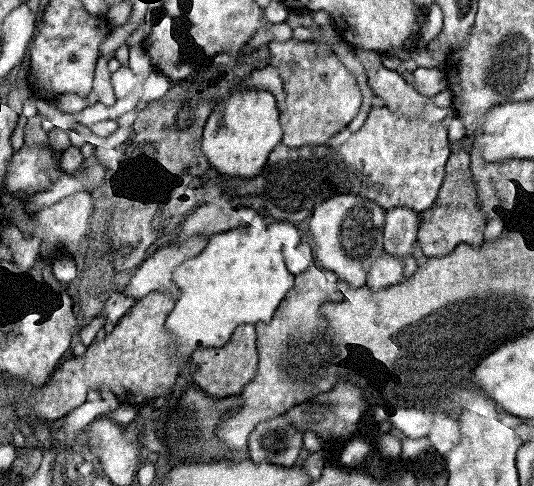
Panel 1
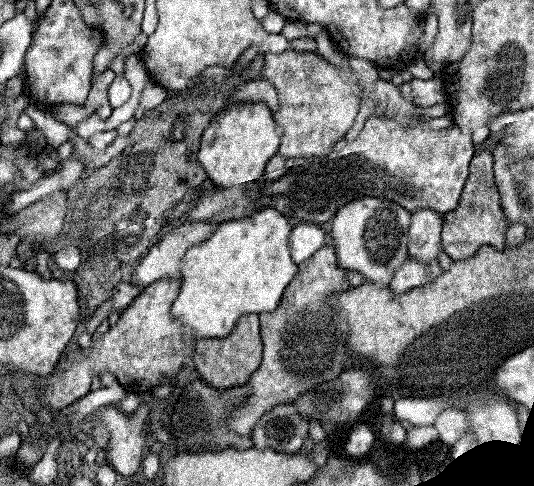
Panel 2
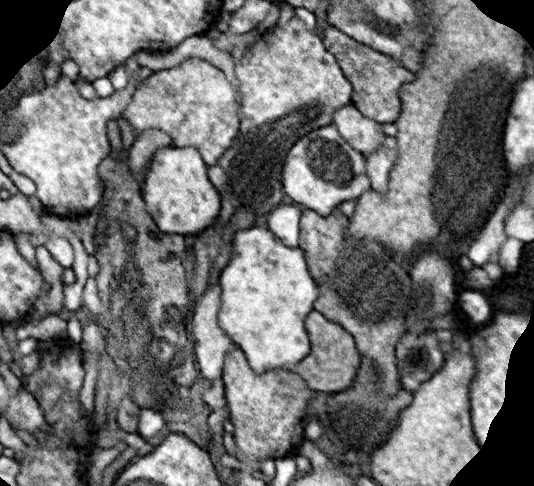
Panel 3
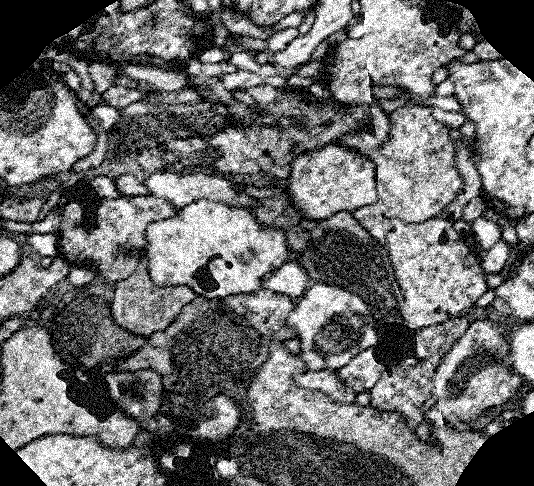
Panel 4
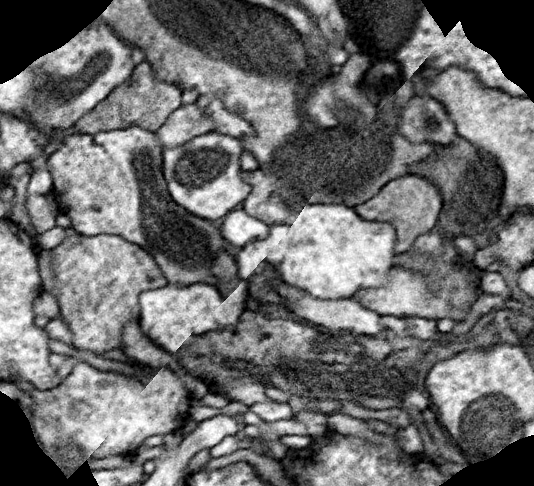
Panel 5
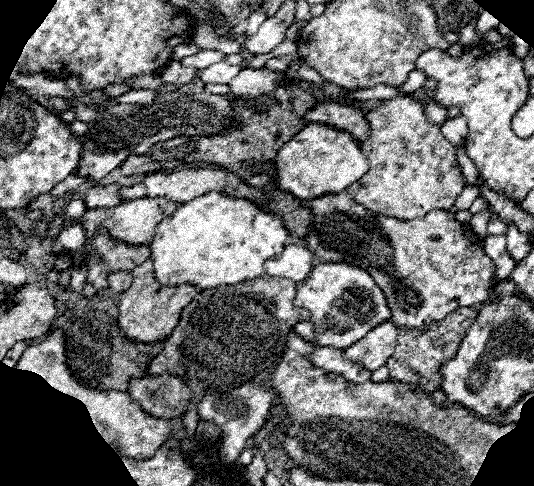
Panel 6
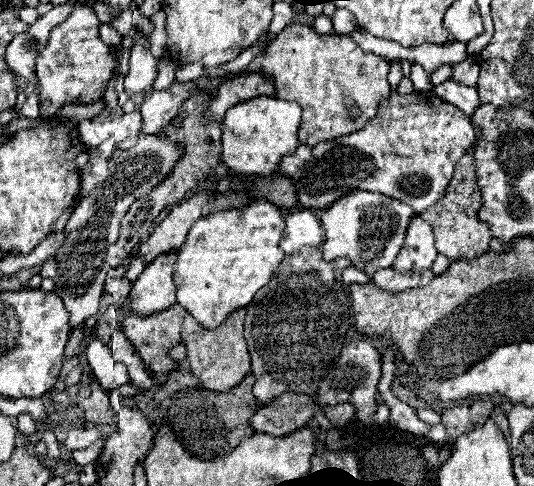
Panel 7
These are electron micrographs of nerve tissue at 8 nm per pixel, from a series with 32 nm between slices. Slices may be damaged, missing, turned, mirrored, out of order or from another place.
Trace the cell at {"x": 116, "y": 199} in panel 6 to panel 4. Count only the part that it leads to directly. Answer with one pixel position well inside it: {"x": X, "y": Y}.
{"x": 104, "y": 187}

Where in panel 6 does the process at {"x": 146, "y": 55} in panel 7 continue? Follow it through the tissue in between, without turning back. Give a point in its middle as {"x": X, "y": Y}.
{"x": 272, "y": 33}

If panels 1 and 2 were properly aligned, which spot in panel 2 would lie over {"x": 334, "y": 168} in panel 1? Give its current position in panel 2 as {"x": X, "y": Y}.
{"x": 358, "y": 169}

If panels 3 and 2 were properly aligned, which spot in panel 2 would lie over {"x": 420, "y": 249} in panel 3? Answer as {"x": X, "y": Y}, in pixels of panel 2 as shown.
{"x": 371, "y": 362}

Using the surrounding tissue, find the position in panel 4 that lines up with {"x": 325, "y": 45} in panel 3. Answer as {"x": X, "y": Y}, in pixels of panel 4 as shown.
{"x": 453, "y": 314}

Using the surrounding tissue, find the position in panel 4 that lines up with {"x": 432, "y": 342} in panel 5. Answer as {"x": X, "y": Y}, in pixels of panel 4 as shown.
{"x": 97, "y": 176}

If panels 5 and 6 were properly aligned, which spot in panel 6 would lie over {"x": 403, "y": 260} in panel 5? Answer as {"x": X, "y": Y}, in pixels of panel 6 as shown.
{"x": 138, "y": 255}

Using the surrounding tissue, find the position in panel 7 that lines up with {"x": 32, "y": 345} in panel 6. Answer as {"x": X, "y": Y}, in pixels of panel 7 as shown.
{"x": 147, "y": 456}

